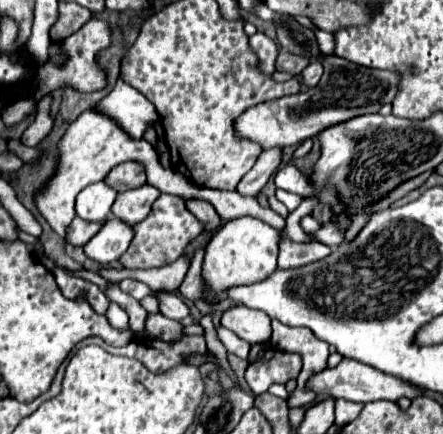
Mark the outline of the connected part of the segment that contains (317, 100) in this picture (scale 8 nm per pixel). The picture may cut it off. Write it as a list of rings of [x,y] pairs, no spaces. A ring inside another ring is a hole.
[[[334,54],[326,56],[322,64],[324,64],[324,76],[318,86],[314,86],[306,94],[284,96],[274,102],[264,102],[248,108],[234,124],[238,134],[242,138],[258,142],[262,148],[274,148],[274,146],[284,148],[300,144],[308,138],[316,138],[322,130],[336,126],[338,122],[378,112],[384,104],[390,104],[398,92],[400,76],[394,74],[392,70],[374,70],[356,66],[352,62],[346,62],[344,58],[336,58]]]

